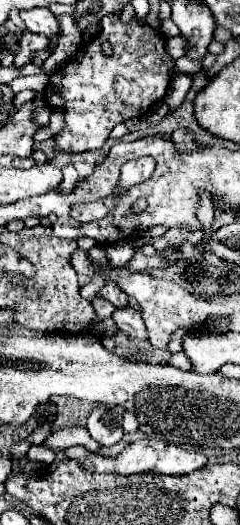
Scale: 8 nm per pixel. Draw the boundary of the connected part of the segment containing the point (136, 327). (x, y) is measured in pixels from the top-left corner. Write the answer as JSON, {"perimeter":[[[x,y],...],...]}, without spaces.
{"perimeter":[[[134,307],[116,309],[116,311],[112,313],[112,319],[114,319],[116,325],[120,327],[120,331],[126,333],[128,337],[146,339],[146,327],[144,327],[142,315],[140,315],[140,311],[136,311]]]}

